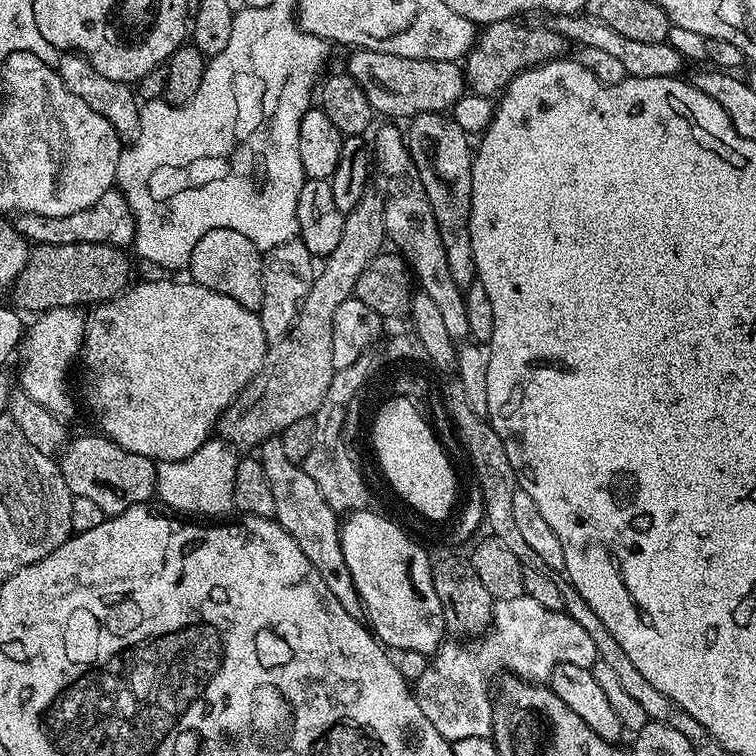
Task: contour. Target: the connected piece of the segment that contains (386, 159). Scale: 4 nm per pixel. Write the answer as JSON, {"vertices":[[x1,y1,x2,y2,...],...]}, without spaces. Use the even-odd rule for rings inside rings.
{"vertices":[[384,122,380,129,377,127,376,144,374,140,374,184,378,187,379,195,384,198,384,231,387,239,392,240,401,256,408,261,409,269,418,285,419,291,426,294,426,298,434,301,434,307,442,317,450,338,457,342,469,339,470,321,466,318,465,289,460,288,454,278,450,278,450,265,446,262,446,246,442,246,442,234,438,234,438,221,434,219,434,206,430,206,430,198,426,198,426,186,422,186,422,178,418,174,418,166,414,166,414,158,410,154,403,131,396,128,392,122]]}

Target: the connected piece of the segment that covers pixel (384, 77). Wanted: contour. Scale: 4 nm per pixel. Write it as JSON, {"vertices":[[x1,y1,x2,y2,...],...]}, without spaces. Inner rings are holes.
{"vertices":[[361,48,351,53,346,71,362,86,370,98,373,113,400,122,400,119,420,116,424,112,447,113,466,92,464,69,455,60,415,60,398,58,398,54,382,54]]}

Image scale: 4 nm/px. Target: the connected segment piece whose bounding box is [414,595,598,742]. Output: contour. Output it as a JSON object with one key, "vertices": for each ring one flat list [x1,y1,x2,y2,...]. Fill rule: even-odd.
{"vertices":[[519,596,509,600,495,601,492,609,492,622,483,637,484,645,481,648,472,649,468,642,445,642,431,653,426,674,414,681,414,691,418,706,422,706,422,714,434,722,434,730,442,734,442,738,448,741,461,740,462,738,482,738,492,735,492,709,494,696,488,693,488,671,491,668,505,668,513,672,513,677,524,682,548,682,551,681,552,671,560,664,573,664,583,668,591,668,597,660,596,647,586,629,578,626,574,618,561,610,555,612,546,606,534,602,529,596]]}

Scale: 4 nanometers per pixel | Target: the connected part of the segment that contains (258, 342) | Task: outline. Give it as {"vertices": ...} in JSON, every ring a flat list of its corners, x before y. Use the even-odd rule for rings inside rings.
{"vertices":[[144,280,133,283,124,289,118,296,105,300,93,307,87,313,84,325,84,347,80,349,79,363,84,363,84,400,96,419,101,433,114,441,122,450,134,450,134,454,142,454,154,461,181,460,198,446,202,446,213,435,214,429,219,425,220,416,232,405,236,395,250,383,254,374,263,366,264,356,268,352,270,342,262,334,260,317,255,311,246,306,238,306,234,298,226,298,226,294,218,294,206,286,195,282,183,284,180,280],[164,292,168,292,168,324,164,324]]}

